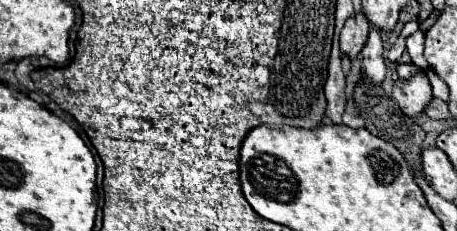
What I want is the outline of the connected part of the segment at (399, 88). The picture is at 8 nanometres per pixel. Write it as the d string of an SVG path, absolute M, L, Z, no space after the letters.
M423 72L411 76L409 80L395 80L393 84L393 98L399 104L399 108L415 118L431 100L431 84Z

